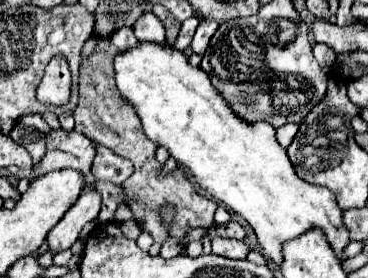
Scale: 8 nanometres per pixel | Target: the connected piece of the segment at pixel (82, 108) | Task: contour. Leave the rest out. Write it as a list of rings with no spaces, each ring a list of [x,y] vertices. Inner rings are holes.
[[[89,38],[83,46],[81,52],[81,70],[79,70],[79,104],[73,112],[75,118],[75,130],[89,136],[91,140],[107,146],[121,158],[129,158],[135,166],[135,172],[123,182],[125,188],[125,202],[133,210],[135,218],[139,218],[139,224],[143,230],[151,232],[155,242],[153,242],[153,256],[159,254],[161,244],[173,236],[173,238],[183,238],[185,232],[191,226],[203,226],[209,228],[213,224],[213,214],[217,210],[217,202],[205,198],[203,194],[195,192],[193,184],[187,180],[181,168],[171,170],[163,180],[157,178],[161,164],[155,162],[155,150],[157,144],[151,142],[141,128],[141,122],[133,108],[119,96],[115,88],[115,78],[113,78],[113,58],[119,54],[119,48],[115,48],[107,38]],[[163,206],[173,206],[175,216],[171,224],[167,226],[161,220],[161,208]]]

